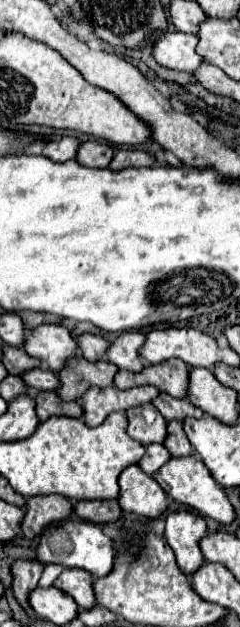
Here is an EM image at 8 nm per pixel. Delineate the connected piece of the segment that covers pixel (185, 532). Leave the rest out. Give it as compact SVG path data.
M184 509L168 513L164 537L176 555L178 567L188 575L192 575L204 563L204 557L198 547L198 541L204 535L206 535L204 517Z

